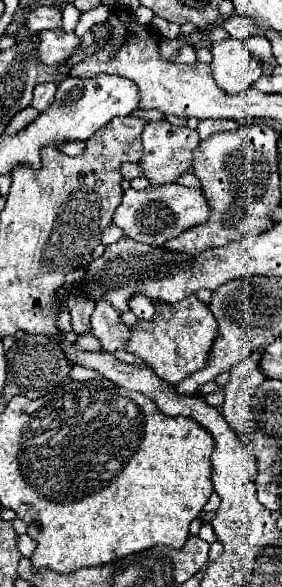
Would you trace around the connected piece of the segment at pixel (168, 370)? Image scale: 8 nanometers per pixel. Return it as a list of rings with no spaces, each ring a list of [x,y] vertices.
[[[189,295],[175,305],[165,301],[155,301],[153,305],[157,311],[155,319],[131,325],[127,351],[145,361],[163,381],[177,385],[181,379],[207,363],[207,353],[217,337],[217,321],[209,307],[197,299],[197,295]]]

